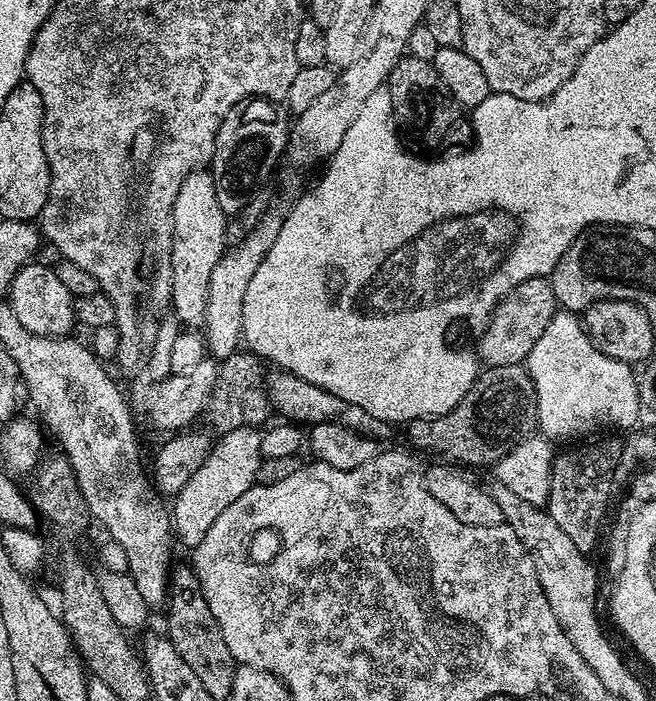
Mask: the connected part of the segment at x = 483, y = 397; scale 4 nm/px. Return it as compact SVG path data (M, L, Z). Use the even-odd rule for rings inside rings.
M511 364L510 366L498 366L497 368L485 367L479 373L470 386L466 398L441 416L430 416L423 420L413 420L407 425L408 440L413 444L411 447L417 453L420 452L441 452L445 461L456 466L468 466L473 464L480 468L483 464L494 466L504 455L520 443L525 436L533 435L537 431L538 421L536 418L536 387L530 378L527 367L524 364Z

